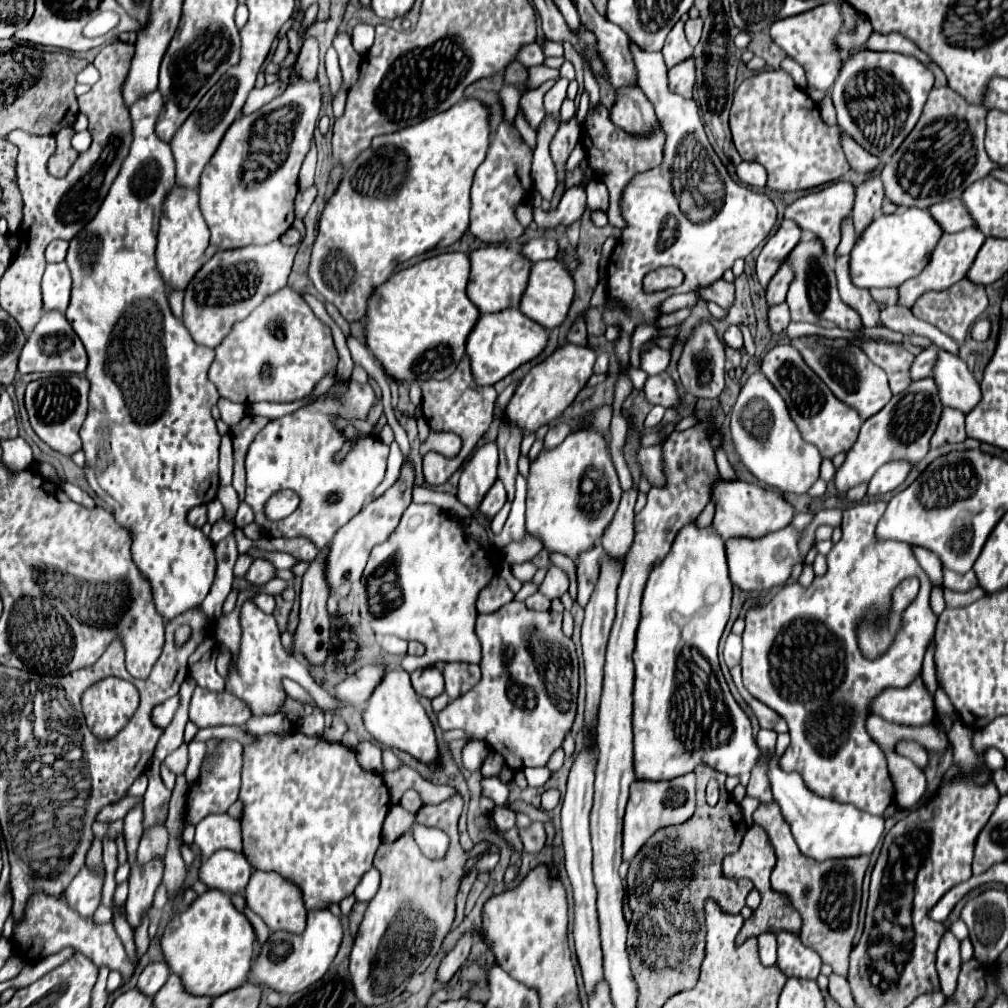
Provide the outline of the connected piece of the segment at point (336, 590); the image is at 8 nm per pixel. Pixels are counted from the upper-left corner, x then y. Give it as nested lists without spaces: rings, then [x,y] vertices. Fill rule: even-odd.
[[[409,459],[401,467],[399,479],[377,499],[367,503],[347,525],[343,525],[333,541],[329,543],[329,557],[327,557],[327,583],[331,587],[331,595],[335,597],[345,597],[355,581],[361,579],[361,573],[365,569],[365,563],[369,559],[371,549],[377,543],[383,543],[387,535],[397,527],[405,507],[411,503],[411,491],[413,491],[413,481],[415,481],[415,469]]]

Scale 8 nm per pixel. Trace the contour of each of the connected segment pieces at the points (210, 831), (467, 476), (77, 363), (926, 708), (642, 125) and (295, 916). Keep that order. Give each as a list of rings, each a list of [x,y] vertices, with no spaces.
[[[227,813],[207,815],[195,827],[195,845],[201,849],[203,859],[211,857],[219,849],[241,851],[241,827],[239,821]]]
[[[489,441],[471,455],[471,459],[465,463],[461,471],[457,497],[473,513],[479,509],[479,503],[497,479],[497,463],[497,443]]]
[[[59,311],[43,313],[41,321],[35,325],[31,337],[27,339],[27,343],[23,347],[23,353],[19,357],[19,373],[21,375],[35,373],[35,371],[83,373],[85,369],[87,369],[85,347],[83,347],[81,339],[77,337],[77,333],[73,331],[73,327],[69,327],[69,321],[65,319],[65,315]]]
[[[919,677],[905,689],[885,689],[873,701],[871,713],[881,715],[887,721],[921,727],[933,723],[933,699]]]
[[[639,87],[617,89],[617,101],[611,109],[611,121],[631,135],[653,135],[659,127],[653,105]]]
[[[253,871],[249,885],[245,887],[245,901],[251,911],[255,911],[271,931],[289,931],[289,933],[303,933],[307,909],[301,899],[301,891],[273,871]]]

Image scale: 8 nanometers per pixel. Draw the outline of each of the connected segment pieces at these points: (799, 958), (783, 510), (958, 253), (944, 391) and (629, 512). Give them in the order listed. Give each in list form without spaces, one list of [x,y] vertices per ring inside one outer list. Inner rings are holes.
[[[781,931],[777,935],[777,967],[787,977],[817,979],[821,971],[821,957],[813,949],[805,947],[797,935]]]
[[[719,481],[715,483],[713,489],[713,501],[717,505],[713,527],[719,531],[723,539],[733,539],[733,537],[747,537],[747,539],[757,539],[767,533],[785,529],[793,517],[795,509],[789,501],[783,499],[781,493],[775,493],[771,489],[763,489],[753,483],[737,483],[737,481]]]
[[[967,227],[965,231],[957,231],[957,233],[943,233],[937,247],[933,249],[933,255],[929,257],[929,263],[925,265],[925,269],[921,271],[921,275],[905,281],[903,285],[897,287],[899,291],[899,299],[897,303],[911,309],[913,303],[925,293],[925,291],[943,291],[945,287],[951,287],[953,283],[961,281],[967,273],[967,269],[971,267],[977,251],[981,249],[985,241],[985,235],[977,229],[977,227]]]
[[[939,349],[939,359],[935,363],[933,377],[945,407],[953,407],[967,415],[981,401],[979,383],[975,381],[963,359],[957,355]]]
[[[633,481],[633,487],[629,491],[623,491],[619,509],[613,521],[609,523],[609,527],[605,529],[605,535],[601,537],[601,545],[605,553],[609,555],[625,557],[633,543],[633,535],[635,535],[633,533],[633,507],[637,501],[637,493],[639,493],[639,487]]]

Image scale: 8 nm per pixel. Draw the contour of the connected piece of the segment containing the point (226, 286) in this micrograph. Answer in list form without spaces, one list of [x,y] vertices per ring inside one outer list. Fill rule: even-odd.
[[[279,239],[267,245],[217,251],[185,289],[183,325],[191,333],[193,341],[215,349],[231,331],[233,323],[245,319],[257,305],[263,303],[267,295],[273,295],[287,285],[295,253],[297,247],[283,245]]]

